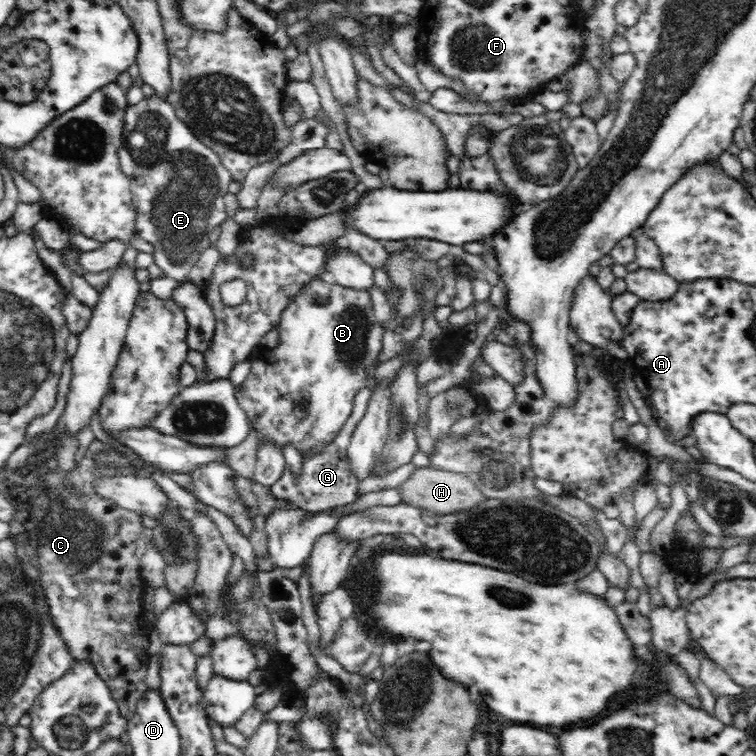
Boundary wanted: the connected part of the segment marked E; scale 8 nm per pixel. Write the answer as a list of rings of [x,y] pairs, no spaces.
[[[157,95],[152,98],[144,99],[138,104],[128,105],[126,107],[123,145],[119,147],[118,155],[121,170],[130,179],[132,202],[136,210],[135,225],[137,234],[155,248],[153,252],[155,263],[163,270],[166,277],[185,281],[187,279],[186,276],[188,276],[190,270],[192,270],[192,266],[198,262],[200,254],[210,246],[210,232],[219,228],[220,224],[229,218],[229,216],[226,216],[226,206],[222,198],[228,194],[228,184],[230,184],[230,181],[233,179],[230,171],[221,164],[220,158],[217,156],[216,152],[210,149],[210,147],[207,147],[197,135],[192,133],[190,127],[186,126],[186,123],[182,121],[181,118],[178,118],[178,115],[174,112],[174,107]]]

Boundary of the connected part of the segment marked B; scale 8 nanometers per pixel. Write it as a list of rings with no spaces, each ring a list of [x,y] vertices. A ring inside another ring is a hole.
[[[316,277],[308,284],[304,285],[297,295],[292,297],[292,302],[288,304],[287,308],[282,311],[282,318],[279,320],[278,326],[278,343],[277,345],[267,350],[264,363],[264,386],[252,386],[250,384],[250,390],[244,388],[245,382],[242,382],[241,386],[236,386],[235,395],[238,399],[238,404],[248,417],[248,425],[250,425],[250,431],[256,431],[256,443],[258,448],[268,443],[268,445],[274,445],[276,449],[284,450],[286,445],[294,447],[302,458],[309,457],[310,455],[319,455],[325,451],[325,448],[335,439],[335,436],[342,430],[344,423],[349,419],[355,407],[355,398],[363,388],[367,387],[368,380],[372,380],[372,376],[369,375],[368,370],[370,368],[376,370],[379,364],[378,357],[382,351],[382,336],[386,328],[382,327],[378,323],[378,319],[374,315],[374,306],[370,298],[369,291],[354,290],[352,288],[346,288],[338,283],[334,283],[329,278]]]

